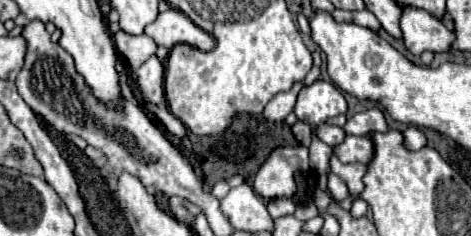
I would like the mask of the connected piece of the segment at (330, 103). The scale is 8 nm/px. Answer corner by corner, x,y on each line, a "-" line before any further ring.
315,81
311,87
299,91
295,105
295,115
299,117
299,121
321,125
329,117
343,113
347,113
347,101
333,83

